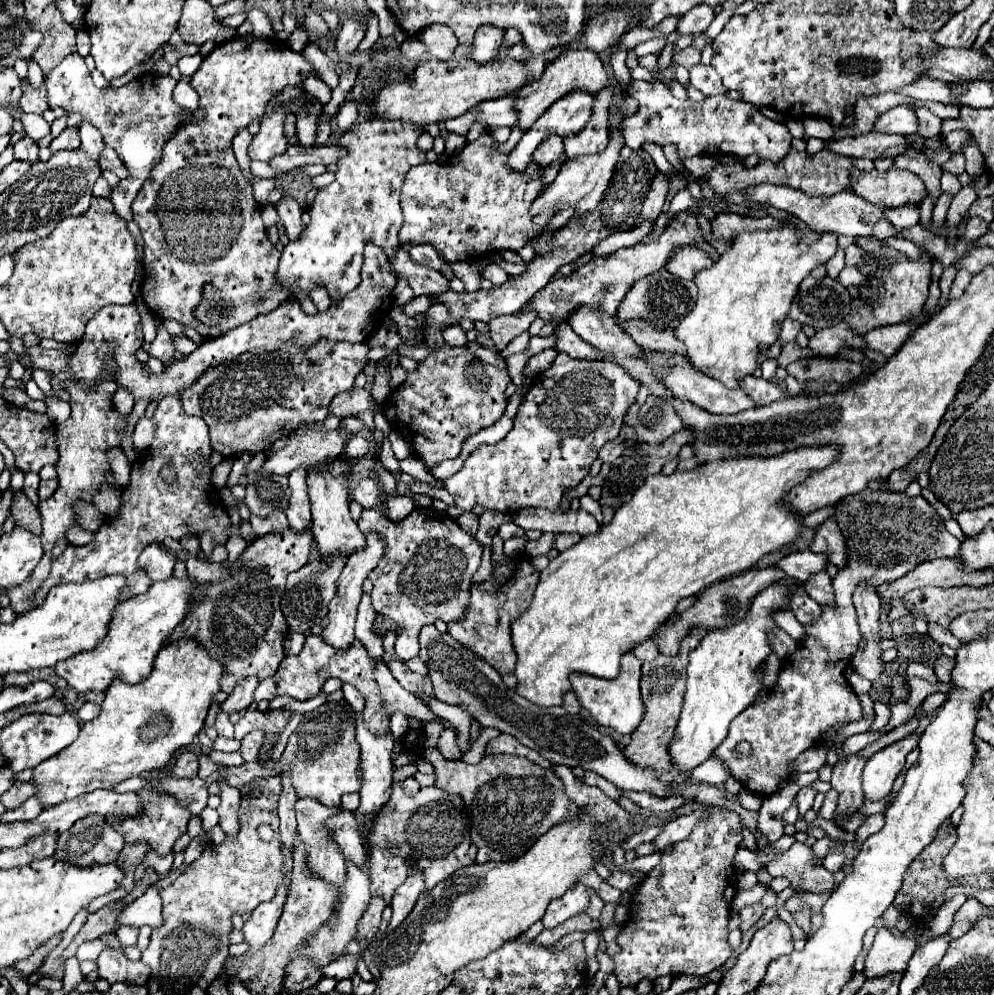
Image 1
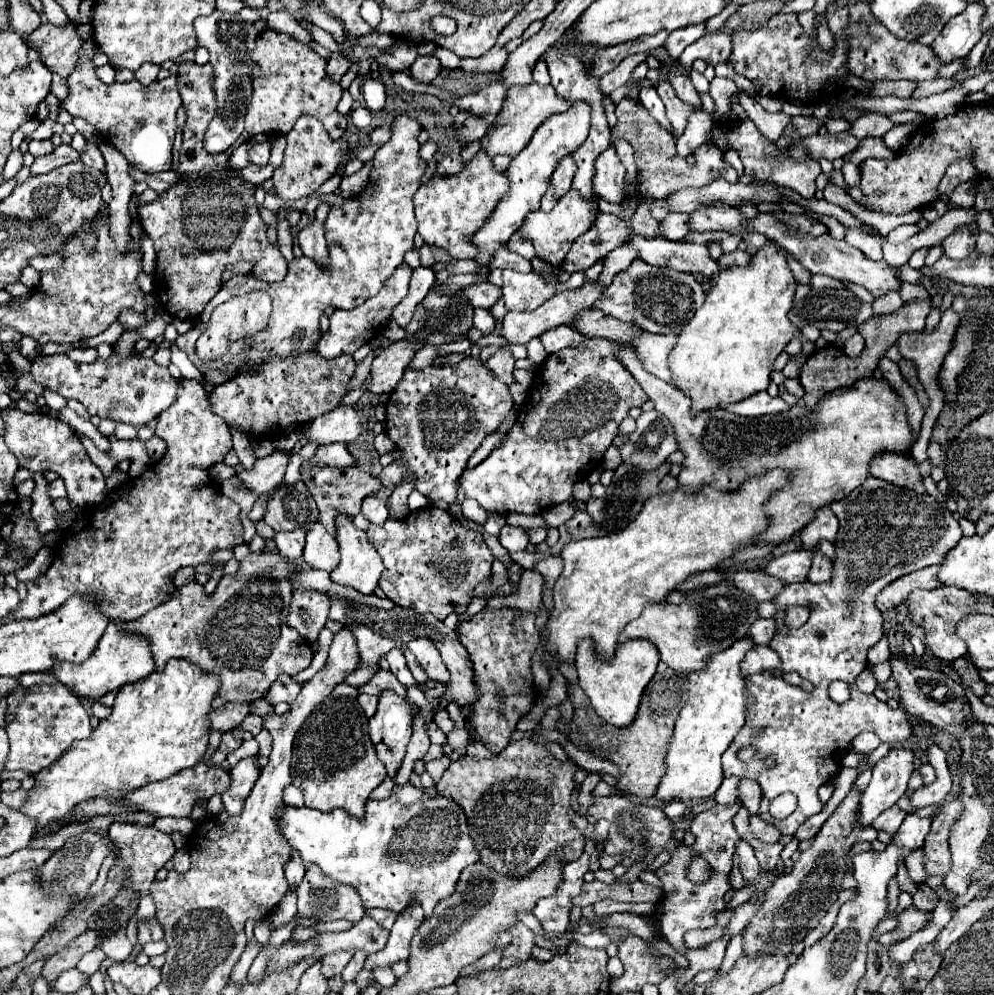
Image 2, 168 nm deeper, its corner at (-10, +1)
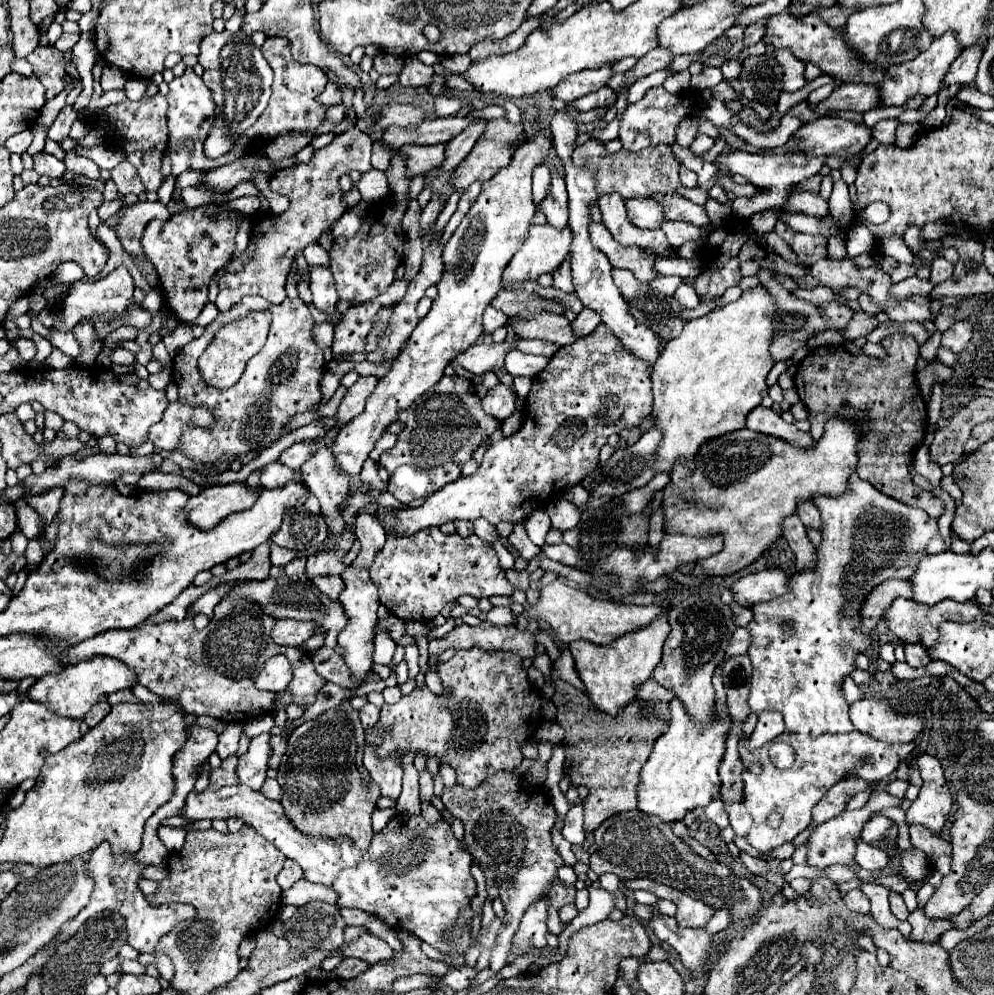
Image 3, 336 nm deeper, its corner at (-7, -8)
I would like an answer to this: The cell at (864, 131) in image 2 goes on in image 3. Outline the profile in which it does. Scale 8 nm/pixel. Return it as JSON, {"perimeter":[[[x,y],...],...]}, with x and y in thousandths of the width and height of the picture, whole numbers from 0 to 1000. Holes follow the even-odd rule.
{"perimeter":[[[830,117],[808,125],[800,133],[800,139],[804,139],[804,145],[794,153],[808,151],[808,155],[852,159],[866,153],[874,145],[876,131],[870,125],[858,125],[848,119]]]}

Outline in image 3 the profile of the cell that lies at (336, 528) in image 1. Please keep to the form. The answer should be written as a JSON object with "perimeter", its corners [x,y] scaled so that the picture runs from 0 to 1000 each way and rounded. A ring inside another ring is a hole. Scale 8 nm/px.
{"perimeter":[[[349,569],[347,575],[343,577],[345,585],[347,585],[347,593],[343,595],[341,603],[345,607],[345,613],[349,615],[349,629],[343,633],[343,637],[339,639],[339,647],[345,651],[345,663],[353,673],[355,679],[355,689],[359,691],[363,683],[367,683],[369,675],[375,669],[375,633],[379,627],[379,611],[381,611],[381,601],[379,601],[379,589],[373,585],[371,581],[371,573],[365,571],[357,571],[357,569]]]}

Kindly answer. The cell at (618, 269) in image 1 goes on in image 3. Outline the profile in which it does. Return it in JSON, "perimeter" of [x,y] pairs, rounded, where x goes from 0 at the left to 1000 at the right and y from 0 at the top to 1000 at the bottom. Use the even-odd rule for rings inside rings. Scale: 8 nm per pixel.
{"perimeter":[[[518,344],[516,346],[476,346],[474,350],[470,350],[466,356],[460,356],[458,358],[458,364],[472,372],[474,376],[486,376],[486,374],[498,374],[502,378],[502,382],[510,388],[516,388],[516,378],[508,374],[508,368],[506,368],[506,362],[508,362],[508,356],[512,352],[518,350]]]}

